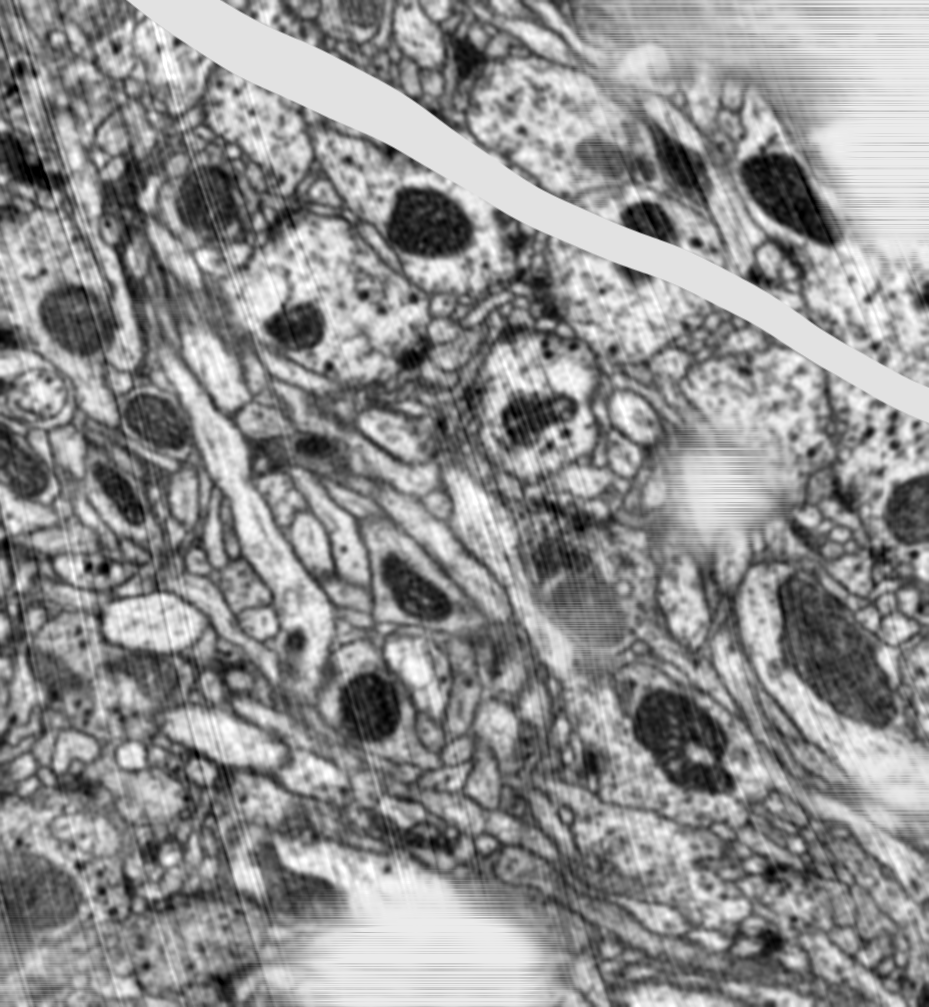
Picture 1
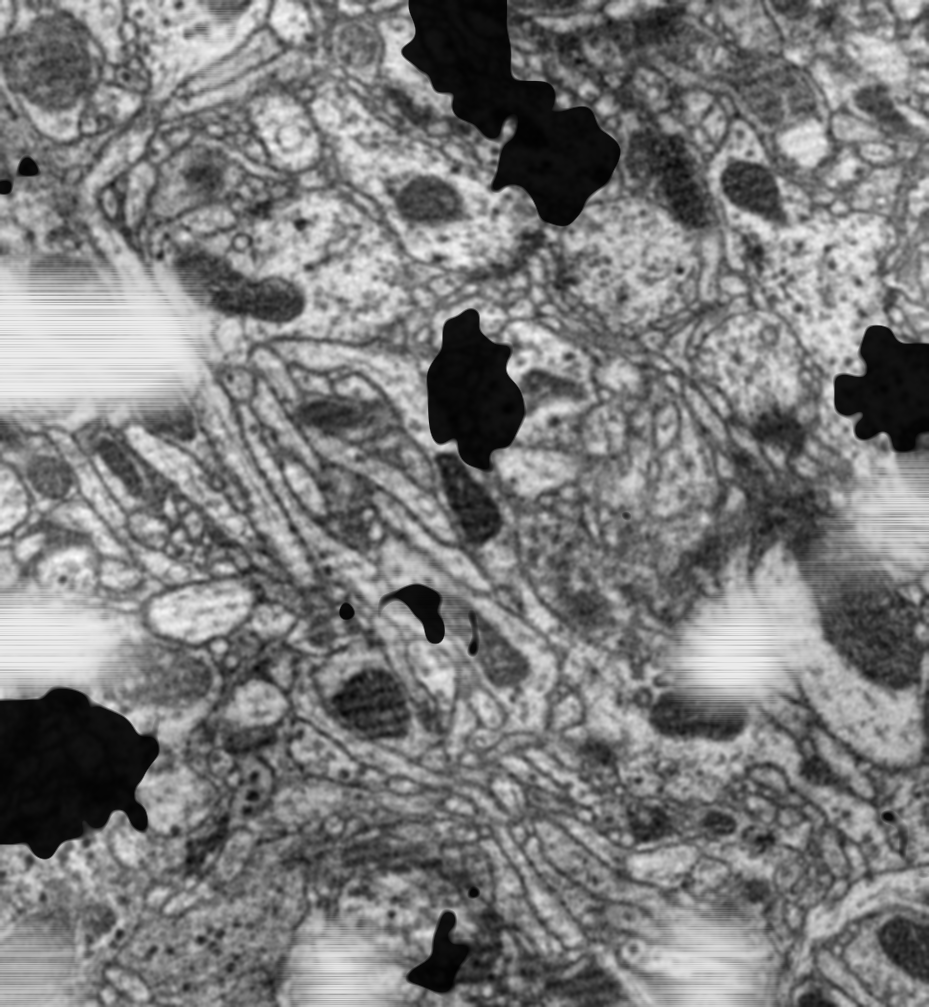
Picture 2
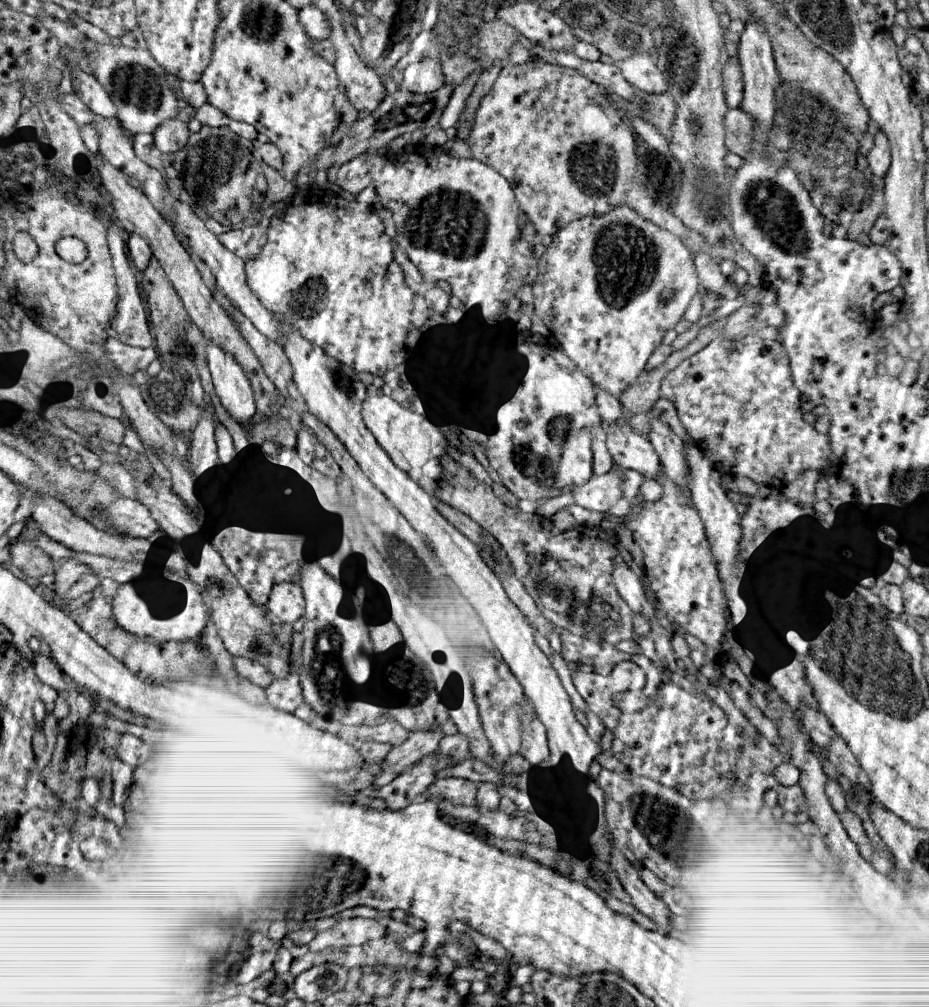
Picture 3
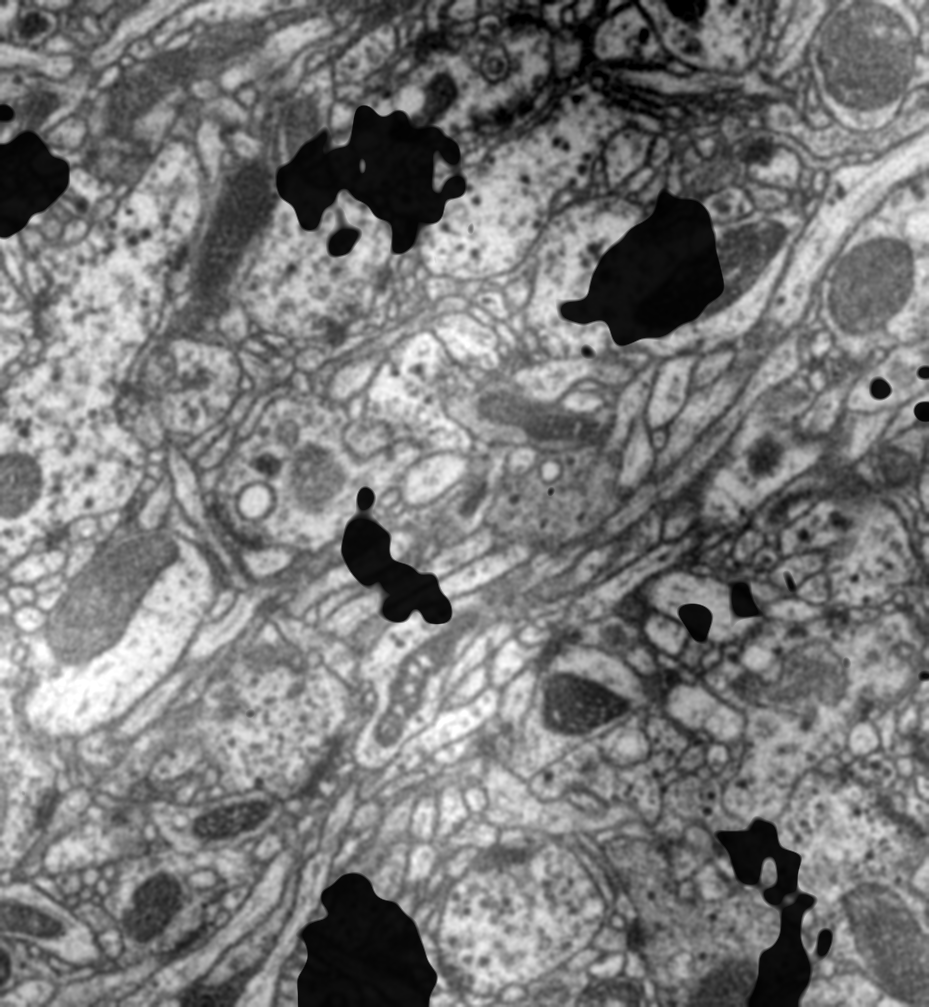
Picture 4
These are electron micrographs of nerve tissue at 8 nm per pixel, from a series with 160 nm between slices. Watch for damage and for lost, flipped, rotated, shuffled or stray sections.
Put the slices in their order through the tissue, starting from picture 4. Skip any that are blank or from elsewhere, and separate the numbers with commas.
4, 2, 1, 3

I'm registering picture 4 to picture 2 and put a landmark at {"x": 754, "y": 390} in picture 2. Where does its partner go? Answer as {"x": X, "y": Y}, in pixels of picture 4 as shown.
{"x": 183, "y": 418}

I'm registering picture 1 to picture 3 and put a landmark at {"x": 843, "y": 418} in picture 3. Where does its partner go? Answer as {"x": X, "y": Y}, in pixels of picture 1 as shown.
{"x": 878, "y": 434}

